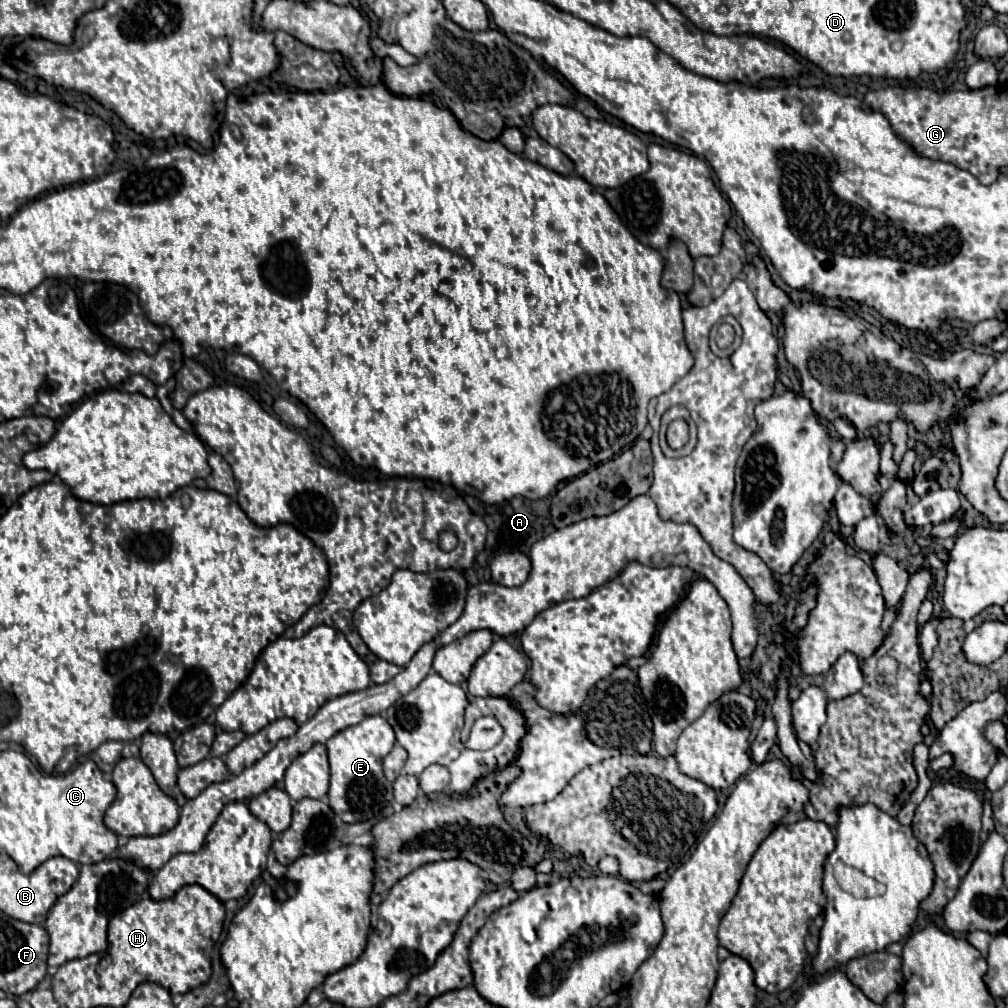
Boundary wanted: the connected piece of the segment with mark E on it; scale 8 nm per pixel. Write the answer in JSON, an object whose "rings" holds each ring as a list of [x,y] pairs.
{"rings":[[[380,715],[366,717],[358,725],[352,725],[332,739],[328,739],[328,759],[330,759],[330,791],[328,805],[344,823],[360,823],[380,817],[380,813],[392,801],[392,783],[384,777],[382,759],[394,747],[394,731],[388,721]]]}

